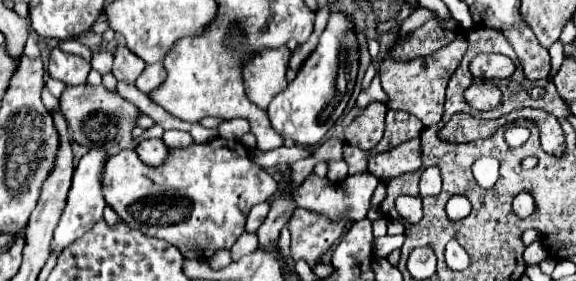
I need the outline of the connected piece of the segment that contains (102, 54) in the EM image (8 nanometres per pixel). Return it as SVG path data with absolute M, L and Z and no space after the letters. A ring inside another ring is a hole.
M99 51L99 53L93 53L91 57L91 67L101 75L111 71L111 63L113 63L113 55L109 51Z

